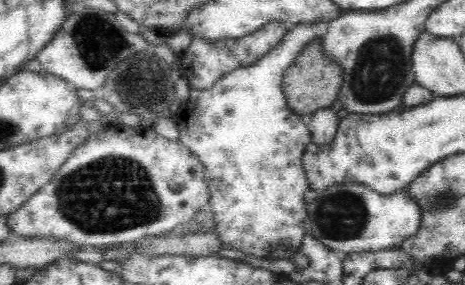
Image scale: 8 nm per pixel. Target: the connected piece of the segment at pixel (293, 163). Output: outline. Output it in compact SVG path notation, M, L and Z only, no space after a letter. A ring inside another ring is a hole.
M297 24L294 25L287 35L271 49L269 53L255 65L241 67L235 69L235 72L229 73L220 77L211 89L203 91L192 90L188 100L180 105L180 109L176 112L175 121L180 131L179 141L187 146L187 150L199 158L199 162L203 164L203 180L209 188L208 210L213 213L216 232L219 234L219 239L222 241L222 247L225 249L239 249L245 253L255 255L255 257L264 257L265 259L287 259L298 254L302 247L302 237L305 233L305 210L310 197L310 185L304 172L303 154L305 148L311 143L310 131L308 130L308 119L303 115L299 115L292 111L287 105L286 95L283 91L282 81L285 69L290 67L297 56L297 53L305 47L305 43L309 43L311 39L315 39L315 24Z

